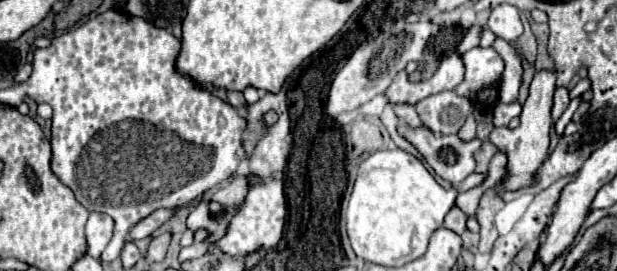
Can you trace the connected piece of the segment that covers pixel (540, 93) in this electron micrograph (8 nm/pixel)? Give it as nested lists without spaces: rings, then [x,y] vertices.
[[[546,69],[538,71],[534,75],[534,81],[530,83],[530,93],[528,93],[528,99],[520,113],[520,125],[516,129],[494,127],[494,131],[490,133],[488,141],[492,141],[500,151],[504,151],[508,155],[508,175],[510,177],[504,181],[504,189],[514,191],[514,189],[528,187],[534,183],[534,173],[548,155],[548,143],[550,143],[548,135],[550,135],[550,127],[552,127],[550,109],[552,109],[554,91],[556,91],[556,73],[546,71]]]

